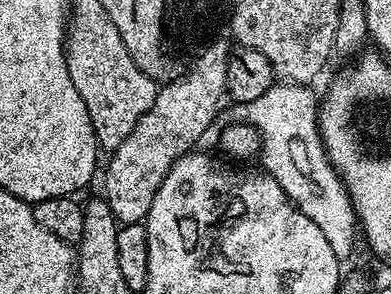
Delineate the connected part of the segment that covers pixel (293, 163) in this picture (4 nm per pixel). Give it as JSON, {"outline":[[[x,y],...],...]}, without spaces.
{"outline":[[[274,83],[266,91],[266,95],[258,95],[249,105],[233,104],[232,113],[237,122],[253,125],[260,130],[259,160],[264,160],[263,172],[270,174],[286,191],[286,195],[306,215],[306,219],[312,220],[321,229],[322,235],[330,242],[330,248],[334,255],[341,261],[347,262],[347,257],[356,249],[356,237],[358,241],[358,222],[356,212],[352,206],[352,200],[348,198],[348,192],[341,181],[336,168],[328,162],[328,153],[320,138],[320,126],[318,124],[318,97],[311,93],[308,85],[294,85],[291,83]]]}

